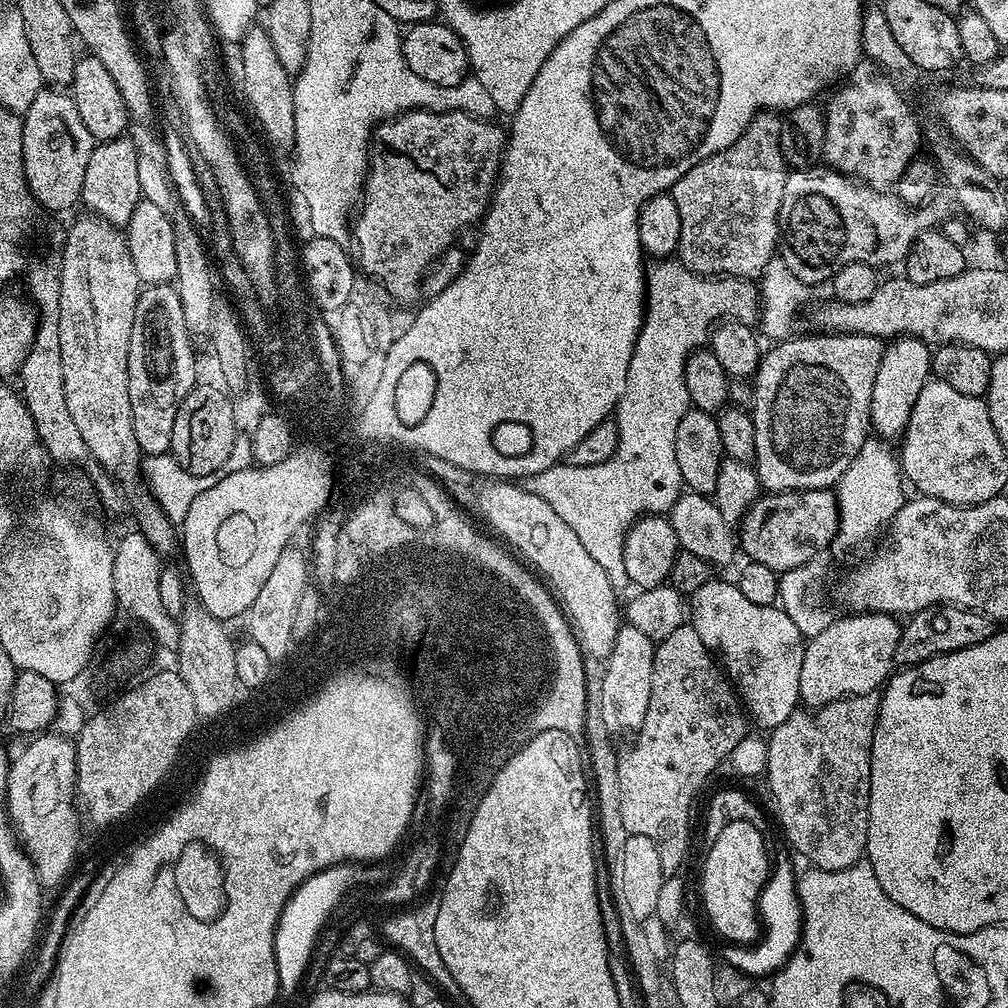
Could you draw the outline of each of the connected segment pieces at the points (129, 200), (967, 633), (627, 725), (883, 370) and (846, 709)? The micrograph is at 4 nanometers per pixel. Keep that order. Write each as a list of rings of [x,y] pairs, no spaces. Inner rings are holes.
[[[126,137],[108,140],[105,144],[97,143],[90,154],[90,162],[86,165],[86,182],[82,182],[80,195],[83,207],[91,215],[98,216],[107,224],[126,226],[130,222],[130,214],[134,214],[134,206],[142,199],[140,192],[140,156],[136,153],[136,144]]]
[[[934,604],[931,608],[913,612],[907,617],[906,623],[900,629],[894,660],[900,666],[921,664],[947,652],[978,646],[978,642],[986,642],[986,638],[990,638],[993,631],[993,621],[982,612],[975,612],[972,608],[958,608],[954,604]]]
[[[625,623],[618,638],[614,638],[614,650],[603,661],[604,676],[598,691],[598,707],[606,729],[613,737],[619,738],[623,732],[635,733],[646,718],[646,706],[650,706],[650,682],[654,678],[654,654],[656,644],[642,630]]]
[[[901,336],[885,347],[878,374],[874,374],[874,390],[870,398],[870,428],[879,439],[893,442],[903,437],[904,427],[910,422],[910,410],[914,410],[918,394],[922,394],[924,385],[930,379],[932,353],[933,349],[915,336]]]
[[[867,692],[861,696],[845,696],[842,700],[833,700],[832,703],[815,709],[814,715],[808,710],[797,710],[792,716],[786,718],[777,728],[771,730],[768,741],[768,771],[766,781],[772,791],[772,800],[776,803],[776,816],[780,819],[780,828],[784,831],[786,839],[792,843],[791,851],[797,856],[805,856],[813,868],[821,868],[827,872],[842,870],[852,864],[861,863],[868,850],[868,807],[870,806],[870,766],[872,765],[872,739],[876,729],[876,719],[880,713],[880,696]]]

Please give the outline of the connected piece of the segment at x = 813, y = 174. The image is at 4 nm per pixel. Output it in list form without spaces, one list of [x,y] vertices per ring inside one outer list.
[[[812,167],[789,171],[780,207],[778,256],[801,284],[831,281],[839,268],[854,262],[881,266],[908,259],[916,237],[929,227],[924,210],[910,208],[891,191],[869,188],[835,168]]]

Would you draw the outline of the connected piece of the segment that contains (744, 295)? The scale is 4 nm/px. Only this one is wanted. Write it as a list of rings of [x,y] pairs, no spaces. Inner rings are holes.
[[[664,258],[647,269],[646,272],[646,307],[644,310],[644,324],[640,328],[640,333],[636,339],[636,345],[632,351],[630,358],[630,370],[626,374],[626,386],[624,393],[620,395],[620,400],[616,404],[614,413],[614,431],[618,434],[618,442],[614,445],[614,455],[604,464],[598,466],[578,466],[571,462],[561,462],[546,469],[545,472],[539,472],[533,476],[527,477],[526,487],[528,491],[538,494],[538,498],[542,498],[550,506],[550,510],[554,510],[554,514],[558,514],[558,518],[562,518],[562,522],[566,522],[566,526],[570,526],[570,530],[574,530],[574,534],[578,534],[578,542],[582,542],[582,546],[586,546],[590,558],[594,558],[594,562],[598,562],[598,566],[602,566],[602,570],[606,570],[606,578],[610,578],[613,588],[623,590],[629,587],[630,581],[626,574],[626,566],[622,562],[622,550],[624,549],[624,538],[631,528],[635,520],[641,516],[649,514],[668,514],[675,502],[682,495],[682,485],[684,479],[678,470],[678,458],[674,458],[674,434],[678,434],[678,422],[682,422],[682,418],[690,410],[690,401],[688,391],[686,390],[686,378],[684,371],[686,370],[686,362],[688,356],[694,351],[703,349],[709,343],[710,333],[717,324],[721,323],[725,318],[735,318],[741,320],[743,324],[755,325],[760,319],[760,290],[753,281],[739,280],[736,276],[700,276],[696,272],[692,272],[685,264],[680,263],[676,258]]]

